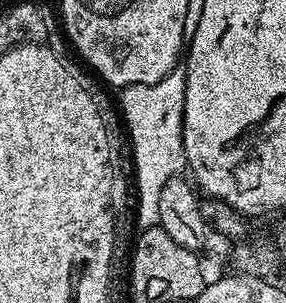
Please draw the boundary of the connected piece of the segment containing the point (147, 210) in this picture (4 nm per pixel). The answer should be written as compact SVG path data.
M176 68L157 84L131 85L122 87L121 90L123 118L127 121L132 142L137 180L137 186L135 182L137 193L135 222L143 230L159 225L161 191L171 178L178 177L185 168L183 114L186 80L186 71Z

